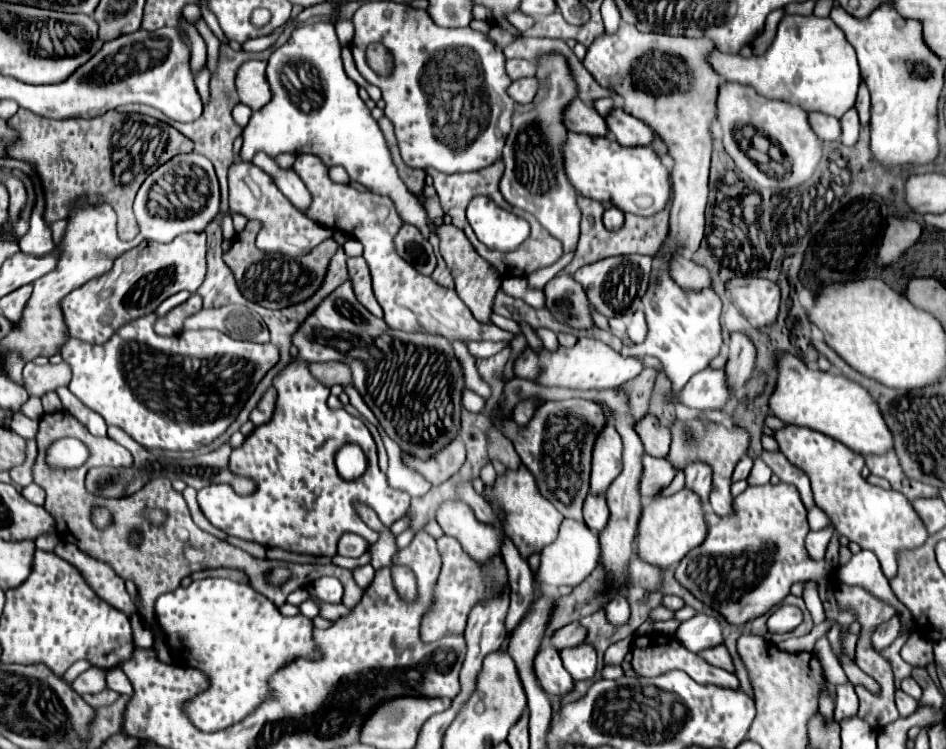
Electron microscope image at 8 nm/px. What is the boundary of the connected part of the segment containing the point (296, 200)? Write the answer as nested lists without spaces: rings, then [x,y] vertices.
[[[256,154],[252,164],[256,164],[258,168],[262,168],[264,172],[268,172],[276,186],[282,190],[282,194],[286,194],[286,198],[300,210],[306,212],[306,206],[310,206],[310,192],[306,190],[304,182],[298,178],[298,174],[294,174],[294,170],[282,170],[274,158],[266,156],[266,154]]]

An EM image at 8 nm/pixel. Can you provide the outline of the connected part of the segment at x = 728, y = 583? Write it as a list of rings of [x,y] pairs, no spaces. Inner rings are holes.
[[[764,484],[750,486],[738,498],[734,498],[734,512],[726,518],[714,514],[706,506],[706,524],[708,534],[702,546],[690,550],[686,558],[676,566],[674,578],[700,602],[720,612],[730,624],[746,624],[762,614],[766,614],[772,606],[780,604],[788,594],[794,582],[826,582],[834,568],[828,562],[814,562],[804,548],[804,538],[808,534],[806,508],[798,496],[798,490],[790,484]]]

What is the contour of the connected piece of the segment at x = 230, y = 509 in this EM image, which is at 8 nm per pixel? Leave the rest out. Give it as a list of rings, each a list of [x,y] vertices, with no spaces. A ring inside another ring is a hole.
[[[292,360],[276,374],[272,384],[278,390],[272,420],[254,428],[244,444],[230,454],[230,472],[252,478],[256,490],[250,496],[238,496],[226,484],[202,488],[198,492],[198,504],[204,516],[230,536],[258,542],[266,548],[278,546],[310,556],[332,558],[336,554],[336,542],[344,532],[360,534],[374,544],[378,532],[370,530],[358,518],[352,506],[354,500],[374,508],[382,524],[390,528],[408,512],[410,496],[388,486],[386,474],[378,468],[376,442],[370,430],[346,410],[330,410],[326,406],[328,388],[310,374],[306,360]],[[346,444],[358,444],[368,458],[364,476],[350,482],[334,466],[336,452]]]

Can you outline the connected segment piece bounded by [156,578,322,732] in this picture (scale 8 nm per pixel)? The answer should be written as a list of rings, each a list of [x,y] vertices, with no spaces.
[[[224,578],[198,580],[188,588],[180,586],[174,592],[162,594],[156,600],[156,620],[166,634],[166,644],[170,648],[174,664],[202,670],[202,674],[210,678],[210,686],[184,706],[190,722],[202,732],[218,732],[232,724],[238,724],[238,720],[242,722],[242,718],[250,716],[250,712],[262,706],[266,698],[272,698],[272,690],[268,686],[270,674],[286,666],[286,662],[292,662],[294,658],[322,658],[322,654],[318,654],[318,646],[314,646],[312,622],[308,618],[304,618],[302,614],[286,618],[278,612],[274,602],[256,592],[252,586]]]

